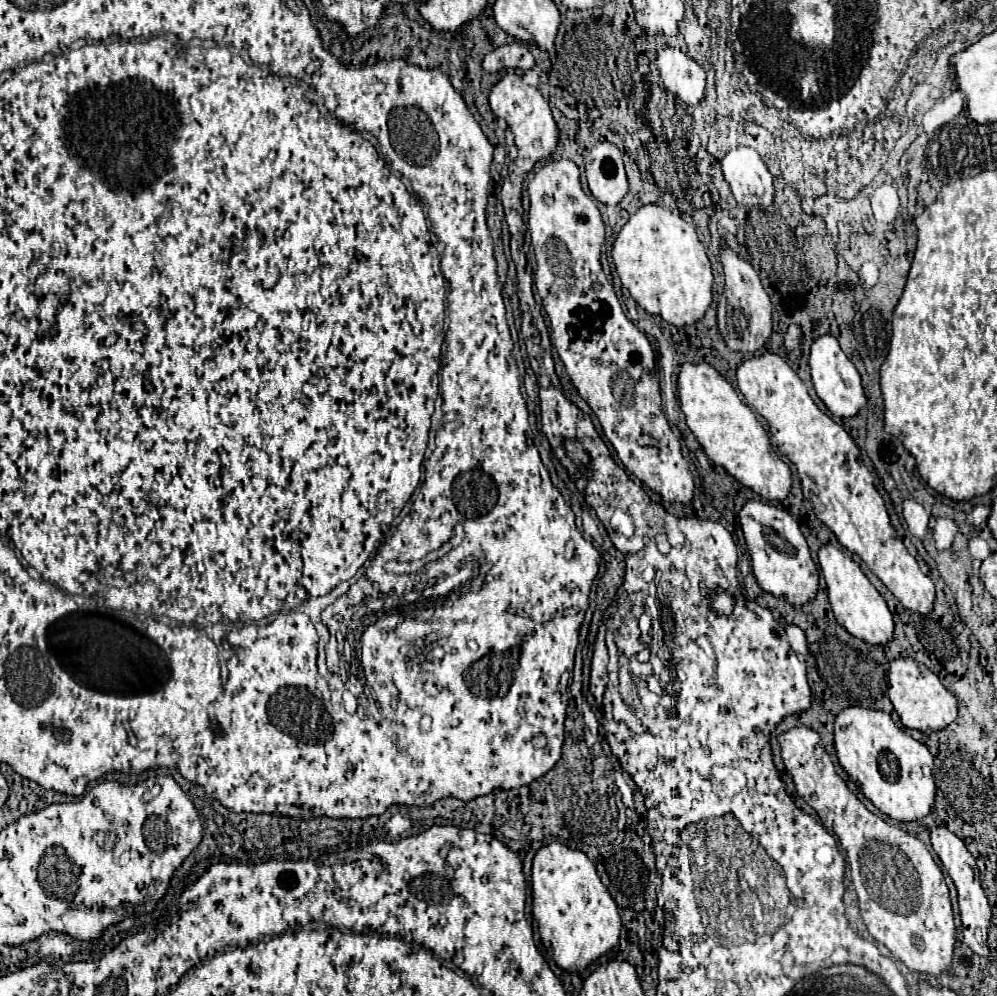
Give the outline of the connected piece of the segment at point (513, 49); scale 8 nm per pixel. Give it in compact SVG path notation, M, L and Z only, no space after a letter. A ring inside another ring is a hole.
M510 43L494 49L484 57L484 71L486 73L496 73L502 69L522 69L528 71L536 65L534 55L528 51L526 45L522 43Z

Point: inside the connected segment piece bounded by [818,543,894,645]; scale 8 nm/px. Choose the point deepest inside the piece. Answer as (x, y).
(858, 607)

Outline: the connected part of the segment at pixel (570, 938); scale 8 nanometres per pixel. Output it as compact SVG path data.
M548 843L540 847L534 855L532 863L532 915L538 923L542 943L546 949L552 953L552 959L556 961L558 967L566 971L582 971L586 969L592 961L608 953L620 937L620 913L618 907L600 881L594 863L578 849L570 849L562 843Z

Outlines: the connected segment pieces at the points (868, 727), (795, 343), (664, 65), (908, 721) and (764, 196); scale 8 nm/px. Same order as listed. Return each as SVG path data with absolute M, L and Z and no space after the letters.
M858 705L842 709L834 721L834 749L848 779L888 817L914 821L932 811L936 795L934 759L922 743L892 721L890 713Z
M790 325L788 333L786 333L786 339L784 339L784 347L786 351L794 351L794 349L800 349L800 343L802 343L802 335L800 335L800 329L796 325Z
M660 47L654 51L654 65L662 75L664 87L688 105L700 103L704 97L706 73L686 53L674 47Z
M898 657L888 663L888 697L900 715L900 721L908 729L938 731L950 725L958 715L958 699L950 693L926 665L912 657Z
M736 147L720 161L726 183L740 205L770 205L774 199L772 175L752 147Z

